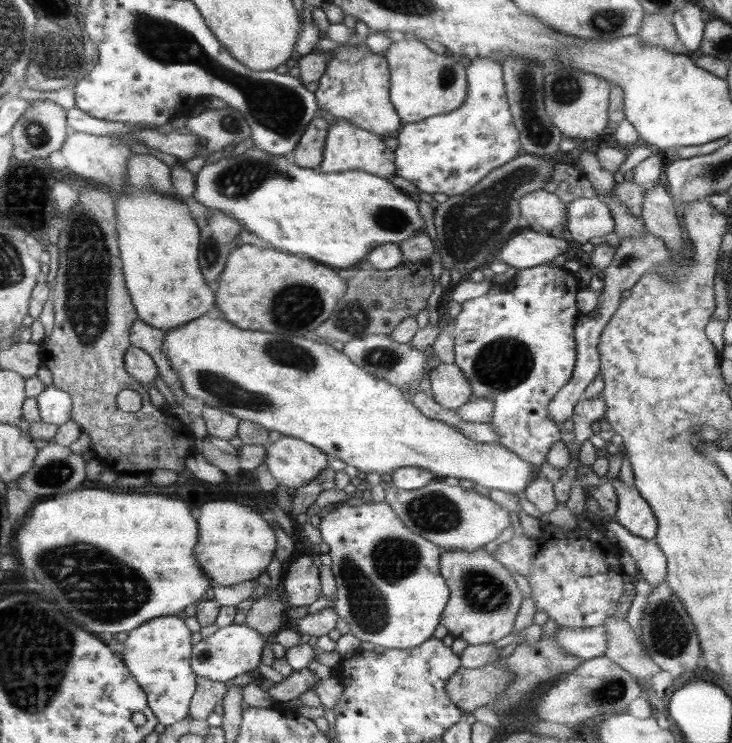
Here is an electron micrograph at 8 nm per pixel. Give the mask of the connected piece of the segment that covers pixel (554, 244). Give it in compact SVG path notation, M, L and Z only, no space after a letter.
M525 228L518 236L507 239L494 260L503 260L509 267L520 269L547 264L568 250L568 242L562 238L538 234Z

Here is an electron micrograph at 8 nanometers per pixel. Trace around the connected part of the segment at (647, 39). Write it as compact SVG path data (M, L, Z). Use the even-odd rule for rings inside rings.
M645 14L637 34L647 45L664 47L664 50L674 54L685 54L691 57L700 57L701 50L689 51L683 42L680 42L677 32L670 18L665 14Z

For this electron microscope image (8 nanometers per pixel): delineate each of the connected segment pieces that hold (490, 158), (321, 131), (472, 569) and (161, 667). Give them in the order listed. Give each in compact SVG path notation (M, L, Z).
M475 58L472 60L471 65L466 67L466 76L468 81L468 92L466 100L462 103L460 108L453 110L448 114L437 114L436 116L425 118L420 122L403 123L394 135L398 139L398 148L394 151L396 175L412 183L420 192L422 191L430 195L442 193L448 195L448 197L465 194L469 189L471 190L478 182L480 182L482 178L487 177L487 175L490 174L490 171L500 168L500 166L504 166L504 164L507 164L510 160L514 160L514 158L517 158L522 154L521 142L519 141L519 130L514 126L507 101L507 92L505 89L501 63L496 62L491 58Z
M314 117L310 121L293 151L297 166L314 170L320 167L324 158L324 144L328 129L329 124L322 117Z
M483 547L472 552L442 550L440 553L440 572L450 593L440 622L455 639L465 640L468 645L492 644L514 631L514 621L524 598L516 586L511 572Z
M176 615L156 617L129 632L120 655L146 693L148 707L157 722L165 727L188 718L190 702L196 691L198 677L191 666L191 634L185 620Z

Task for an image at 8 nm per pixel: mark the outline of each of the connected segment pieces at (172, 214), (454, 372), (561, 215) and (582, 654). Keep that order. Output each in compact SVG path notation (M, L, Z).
M144 189L136 194L127 190L115 194L116 224L118 224L118 244L125 278L125 286L134 304L137 318L142 322L159 328L165 333L182 326L195 318L200 318L215 305L214 292L207 286L199 267L200 229L183 198L165 195L152 189Z
M440 363L428 373L434 400L444 408L458 410L471 397L472 387L459 366Z
M545 189L520 198L521 217L529 224L538 224L546 231L568 224L566 203Z
M604 626L584 629L562 627L558 632L554 632L554 640L558 648L582 661L604 656L608 647L608 634Z

